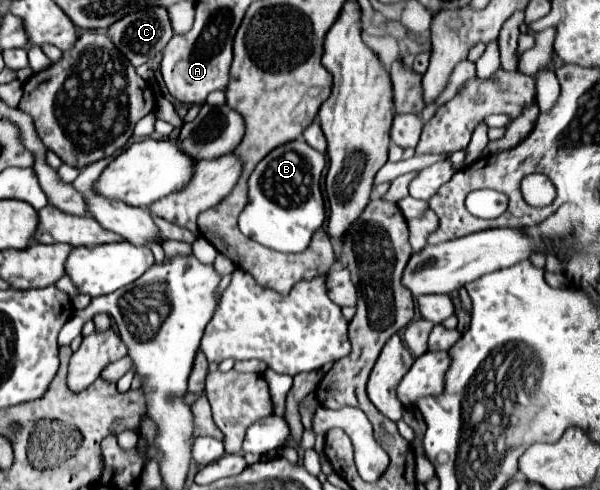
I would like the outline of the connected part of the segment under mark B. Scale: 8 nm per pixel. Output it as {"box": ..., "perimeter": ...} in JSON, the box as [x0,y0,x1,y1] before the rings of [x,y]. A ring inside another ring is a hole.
{"box":[239,136,325,252],"perimeter":[[[299,136],[289,144],[273,148],[249,176],[249,202],[239,214],[239,230],[251,240],[281,248],[281,252],[303,252],[315,230],[325,222],[325,204],[321,194],[321,172],[325,168],[325,154],[309,148]]]}

